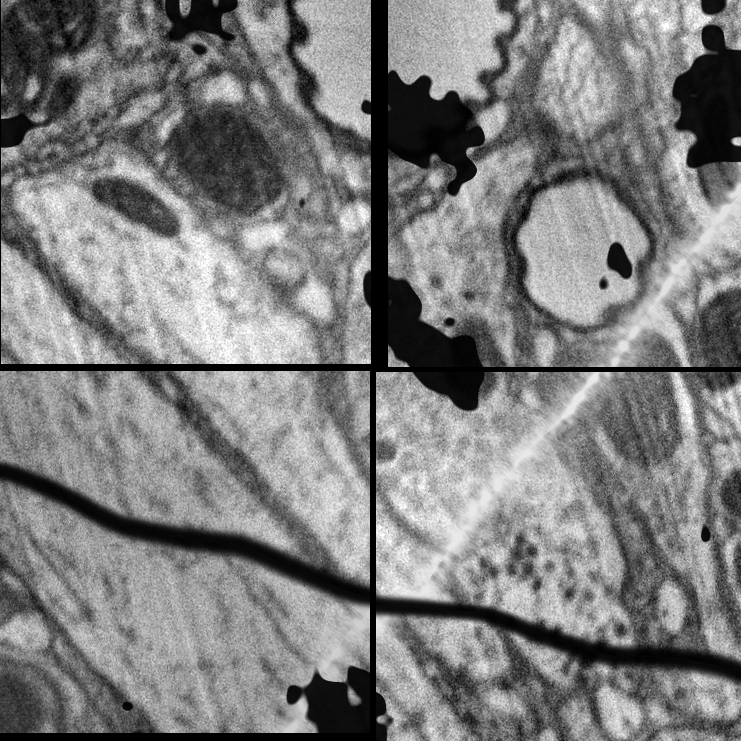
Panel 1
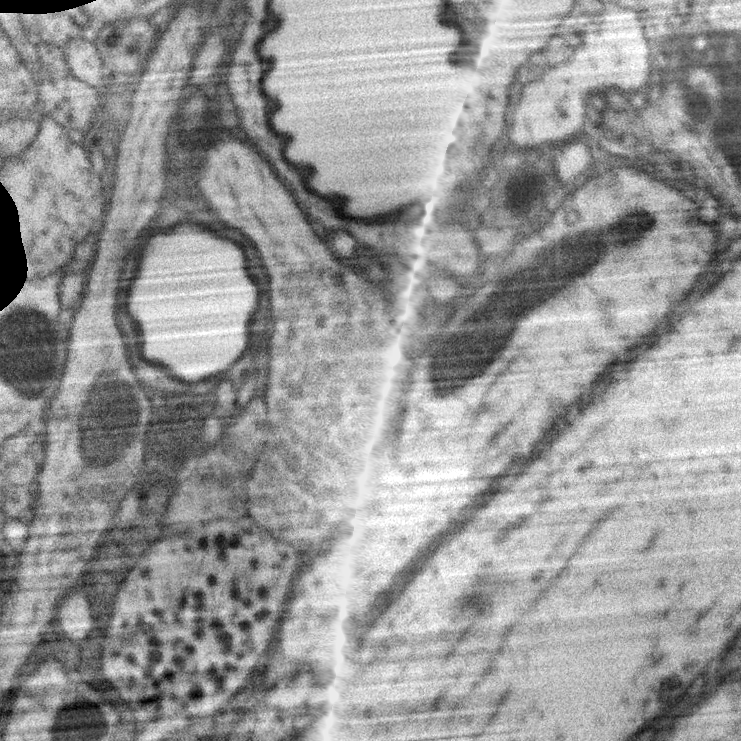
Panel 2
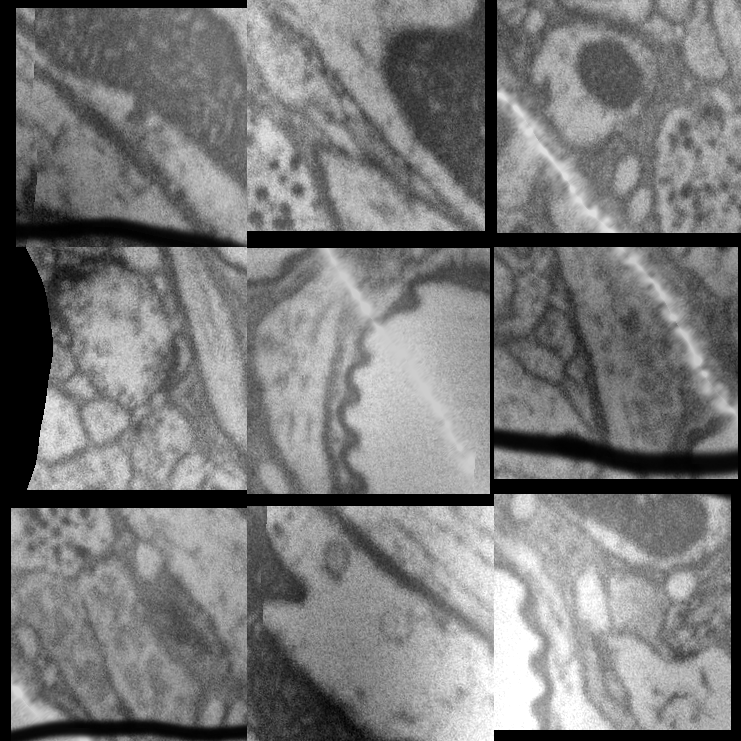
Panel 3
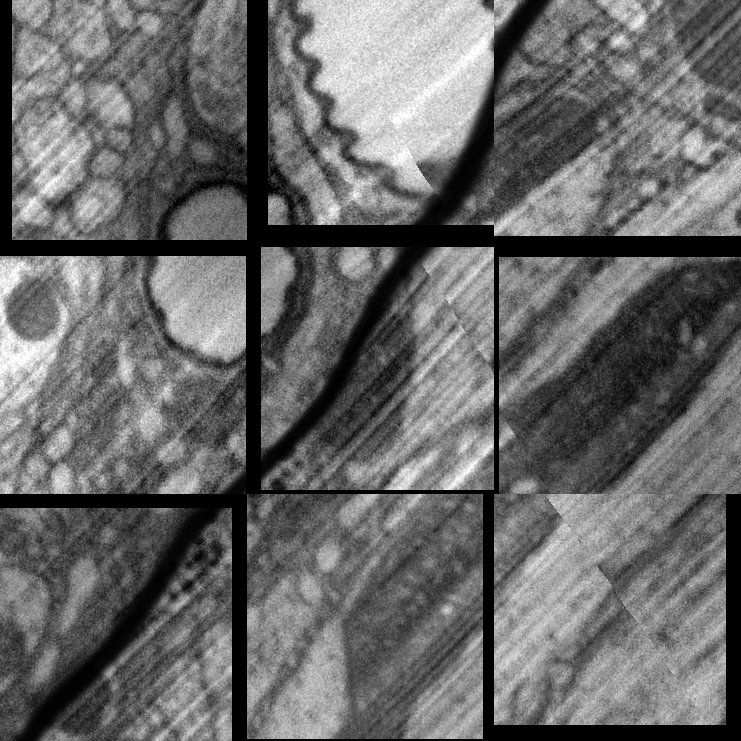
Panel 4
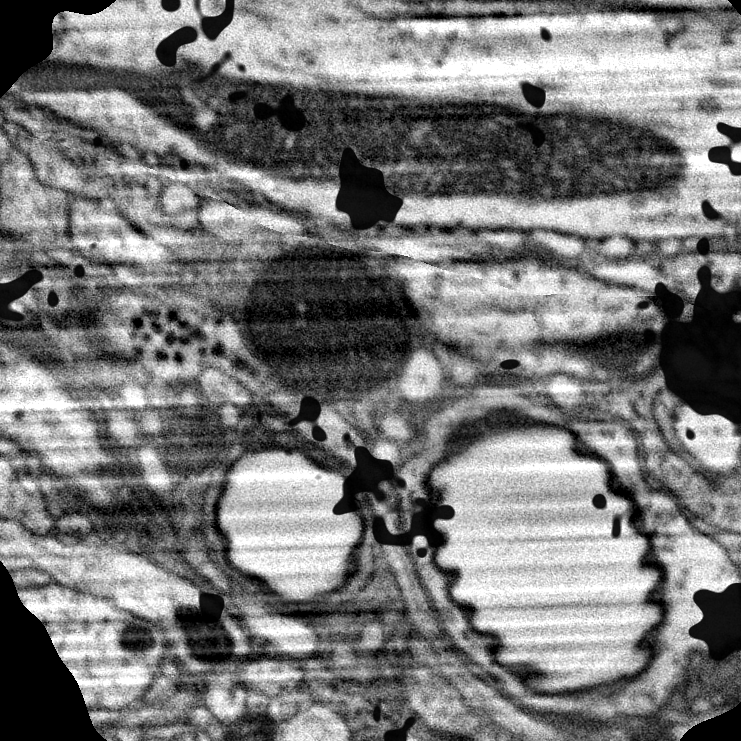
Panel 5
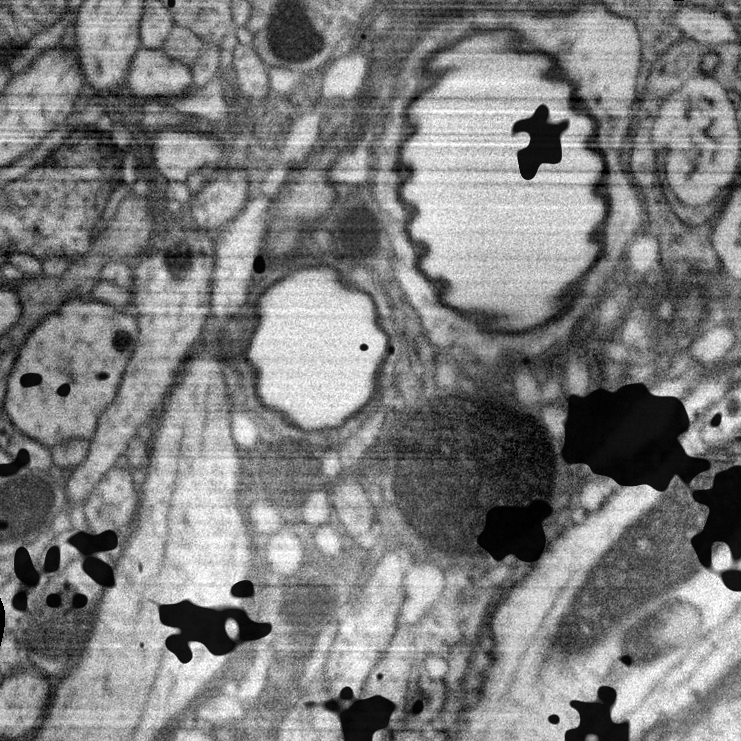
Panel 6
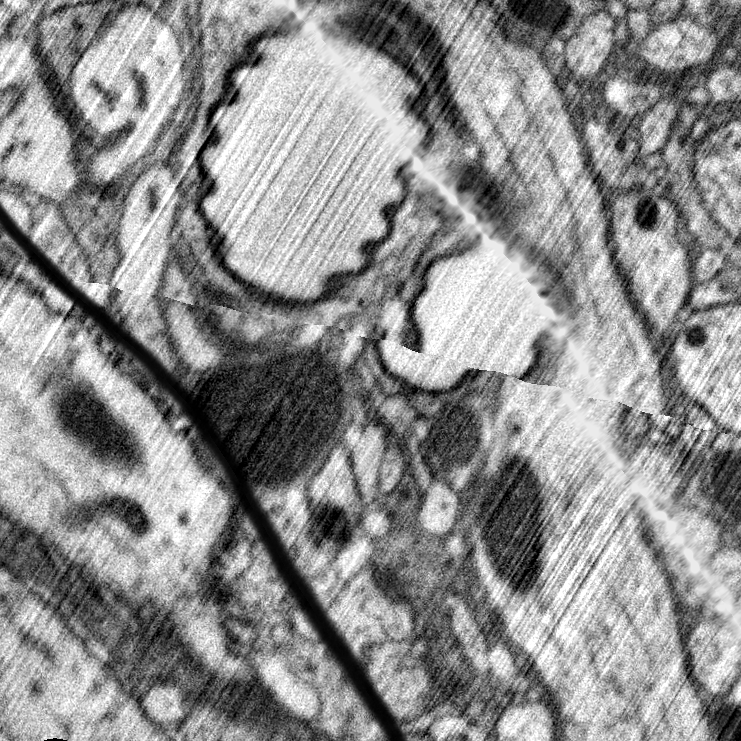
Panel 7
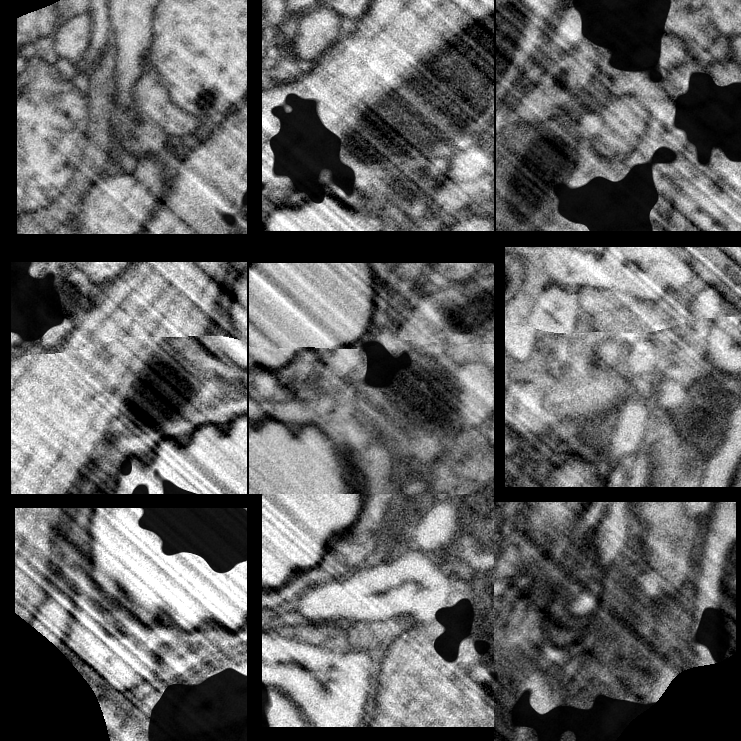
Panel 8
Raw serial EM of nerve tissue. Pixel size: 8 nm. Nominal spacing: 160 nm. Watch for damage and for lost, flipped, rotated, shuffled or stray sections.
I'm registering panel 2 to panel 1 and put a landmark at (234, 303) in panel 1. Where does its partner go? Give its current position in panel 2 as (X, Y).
(516, 331)

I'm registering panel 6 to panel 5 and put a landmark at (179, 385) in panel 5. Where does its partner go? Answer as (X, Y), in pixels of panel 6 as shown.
(303, 513)

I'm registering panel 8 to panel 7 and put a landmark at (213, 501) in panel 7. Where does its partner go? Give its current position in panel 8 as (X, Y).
(565, 386)

